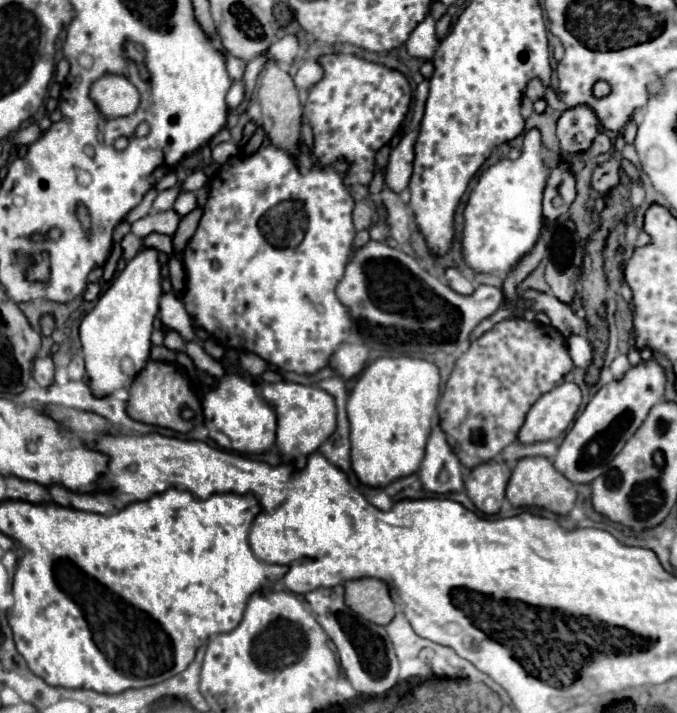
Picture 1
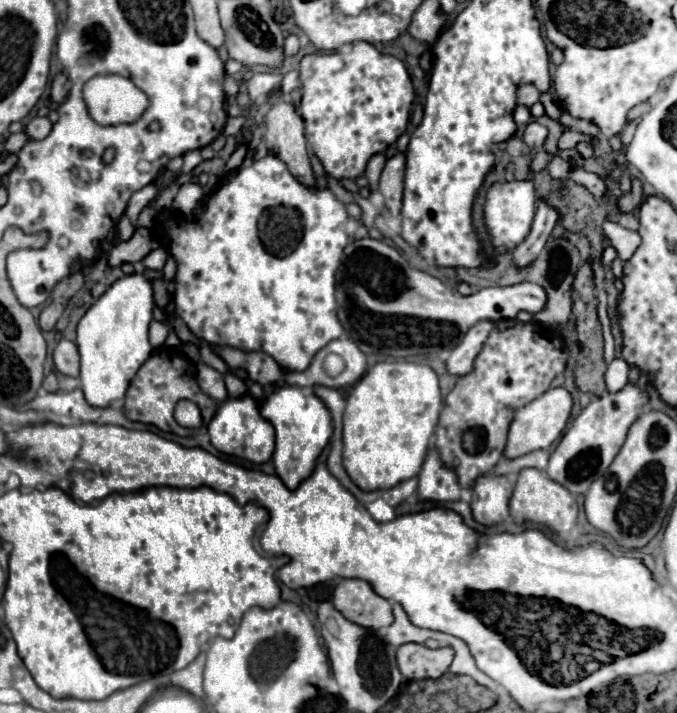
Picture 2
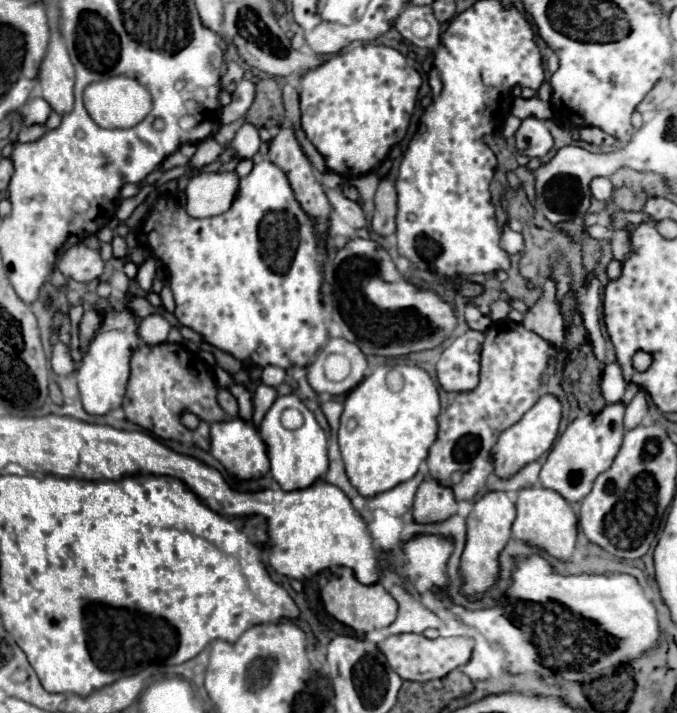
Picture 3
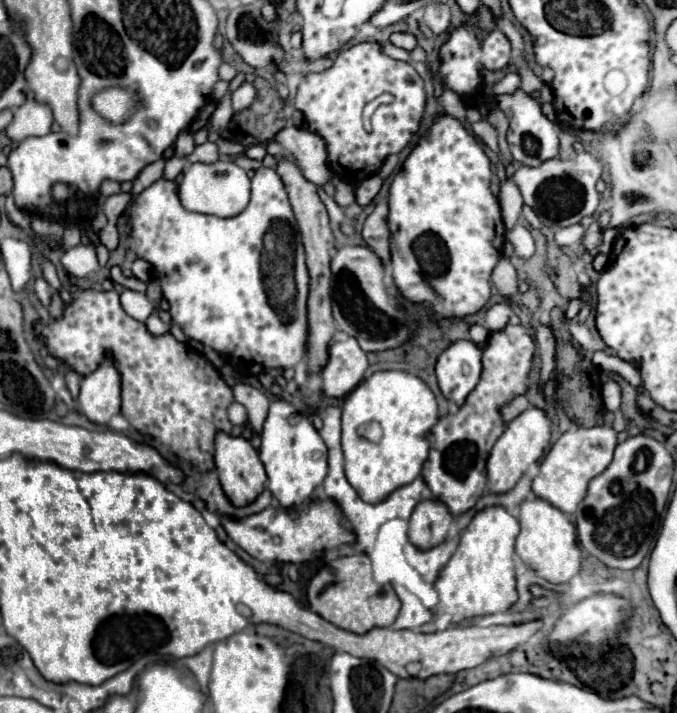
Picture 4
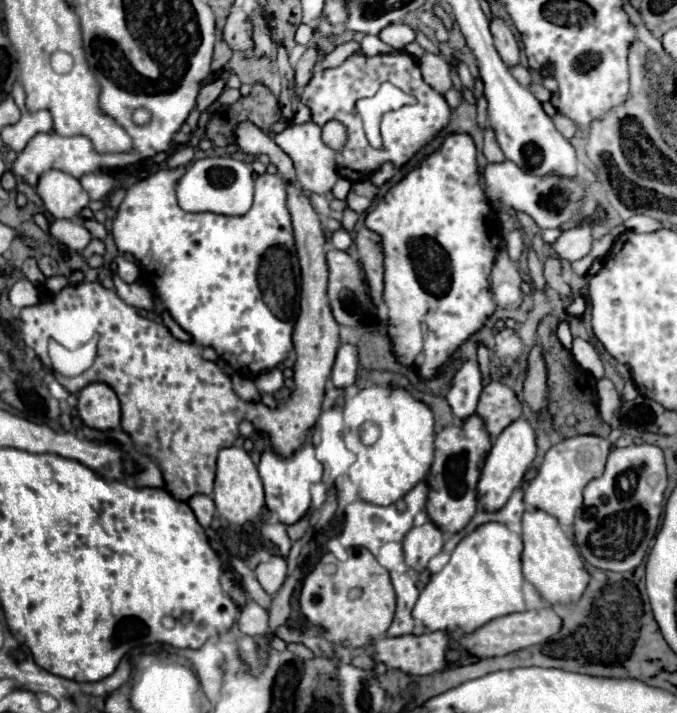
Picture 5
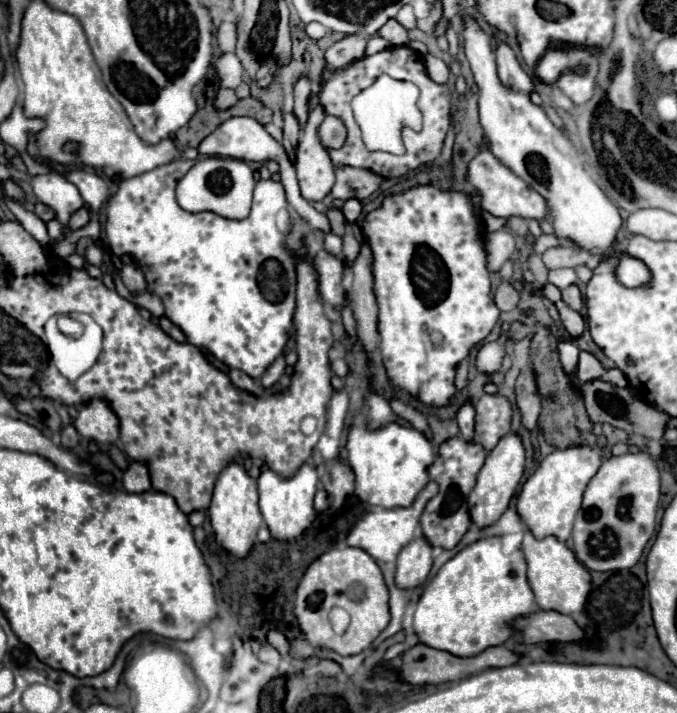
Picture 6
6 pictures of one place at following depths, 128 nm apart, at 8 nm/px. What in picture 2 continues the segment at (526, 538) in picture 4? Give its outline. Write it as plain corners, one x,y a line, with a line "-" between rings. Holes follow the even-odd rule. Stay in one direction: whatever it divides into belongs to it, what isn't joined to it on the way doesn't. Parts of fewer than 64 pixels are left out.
524,468
518,474
512,498
510,498
510,514
512,518
522,524
524,520
530,522
542,522
562,538
568,538
572,526
576,524
578,516
578,504
572,492
568,492
562,484
556,484
552,478
548,478
546,472
536,470
536,468

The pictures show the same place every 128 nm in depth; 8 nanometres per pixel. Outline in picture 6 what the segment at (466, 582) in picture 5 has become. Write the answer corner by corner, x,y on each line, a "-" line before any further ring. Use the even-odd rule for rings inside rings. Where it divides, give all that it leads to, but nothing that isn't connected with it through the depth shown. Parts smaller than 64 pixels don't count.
490,536
484,540
476,540
460,550
454,558
450,558
438,574
426,584
418,600
418,608
414,612
414,632
418,638
436,650
446,650
454,656
474,656
490,646
500,646
508,638
514,636
514,630
508,626
516,616
528,616
534,604
534,594
526,580
526,560
522,550
512,554
502,554
502,536

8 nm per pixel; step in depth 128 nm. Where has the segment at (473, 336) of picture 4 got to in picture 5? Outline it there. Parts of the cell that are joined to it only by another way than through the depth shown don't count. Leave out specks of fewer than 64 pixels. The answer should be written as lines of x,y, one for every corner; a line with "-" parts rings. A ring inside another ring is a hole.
478,342
478,364
480,364
480,370
484,374
484,384
490,382
490,350
484,342

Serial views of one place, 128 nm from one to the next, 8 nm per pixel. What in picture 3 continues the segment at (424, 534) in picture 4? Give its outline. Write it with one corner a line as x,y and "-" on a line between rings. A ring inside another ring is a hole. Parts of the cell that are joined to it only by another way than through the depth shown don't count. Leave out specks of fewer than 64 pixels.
424,480
414,498
414,520
438,522
456,514
458,502
452,488
442,486
438,480

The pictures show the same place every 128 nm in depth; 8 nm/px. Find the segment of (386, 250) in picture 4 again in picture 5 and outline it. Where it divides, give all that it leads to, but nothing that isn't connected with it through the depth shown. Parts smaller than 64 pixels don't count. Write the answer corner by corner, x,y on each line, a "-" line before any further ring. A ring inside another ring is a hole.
364,226
356,234
356,248
366,274
366,282
370,286
370,296
374,304
378,304
384,290
384,252
380,236

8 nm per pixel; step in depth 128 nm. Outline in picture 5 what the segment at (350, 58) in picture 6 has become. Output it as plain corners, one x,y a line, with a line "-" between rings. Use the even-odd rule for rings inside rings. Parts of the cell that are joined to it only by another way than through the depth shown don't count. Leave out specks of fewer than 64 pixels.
358,42
340,44
340,46
336,46
336,50
334,50
332,54
324,56
318,66
320,66
320,68
336,68
336,66
340,66
348,56
352,56
352,54
358,52
358,50
360,50
360,44
358,44

